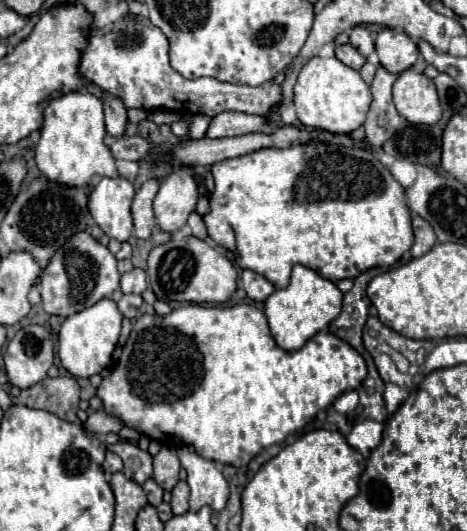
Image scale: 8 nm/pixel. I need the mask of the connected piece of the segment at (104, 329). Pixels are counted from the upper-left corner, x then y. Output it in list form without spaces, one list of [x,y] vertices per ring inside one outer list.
[[[103,298],[97,304],[65,318],[59,330],[61,366],[77,378],[89,378],[93,374],[99,374],[103,368],[107,368],[111,362],[111,354],[115,350],[119,332],[121,332],[121,320],[123,316],[117,308],[117,302],[111,298]]]

